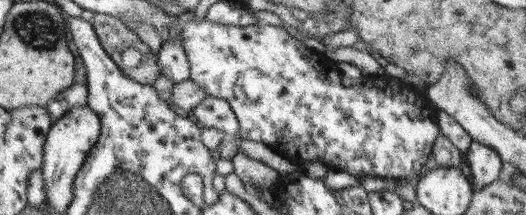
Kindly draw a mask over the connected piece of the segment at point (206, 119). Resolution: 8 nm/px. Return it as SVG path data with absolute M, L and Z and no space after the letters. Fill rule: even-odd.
M206 95L190 112L191 118L206 128L214 128L230 137L239 132L237 118L226 100Z

